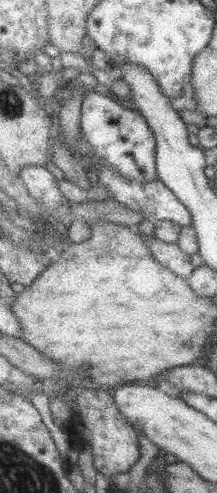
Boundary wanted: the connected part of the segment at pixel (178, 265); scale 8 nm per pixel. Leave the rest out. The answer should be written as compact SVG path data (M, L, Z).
M154 237L148 245L154 259L167 267L175 275L188 279L194 271L190 256L183 253L175 243L163 242Z

